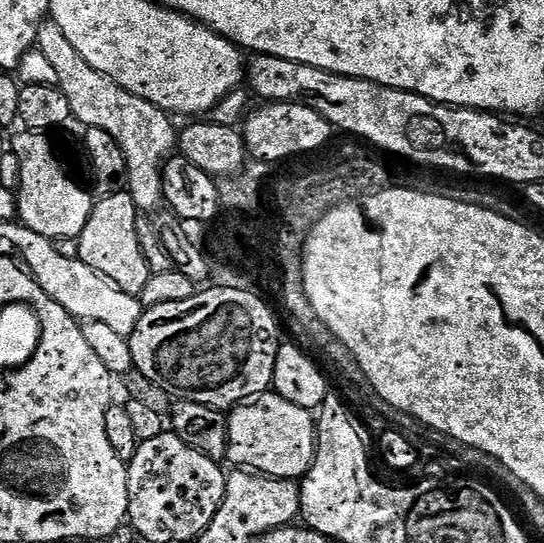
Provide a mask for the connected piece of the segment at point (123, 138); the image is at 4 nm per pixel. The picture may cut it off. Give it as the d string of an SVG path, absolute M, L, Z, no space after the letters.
M52 22L42 23L37 30L36 51L51 62L57 75L56 87L70 104L72 119L85 128L102 128L119 142L125 155L127 191L142 213L149 212L163 200L163 162L174 155L179 144L179 132L168 115L157 105L121 88L110 76L95 71L67 42L63 30Z

